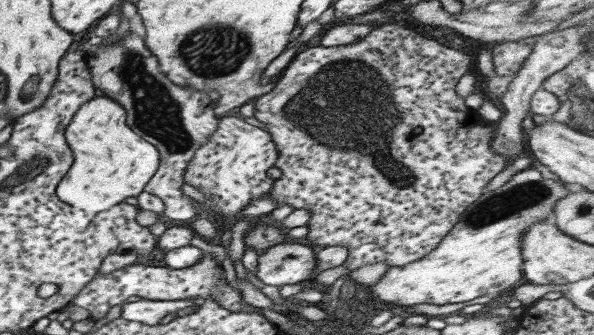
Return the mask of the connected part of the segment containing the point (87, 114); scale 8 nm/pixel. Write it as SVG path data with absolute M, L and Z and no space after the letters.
M97 93L84 103L65 126L64 138L73 161L54 194L68 206L96 214L143 192L159 165L160 156L152 144L126 126L125 113L118 102Z

